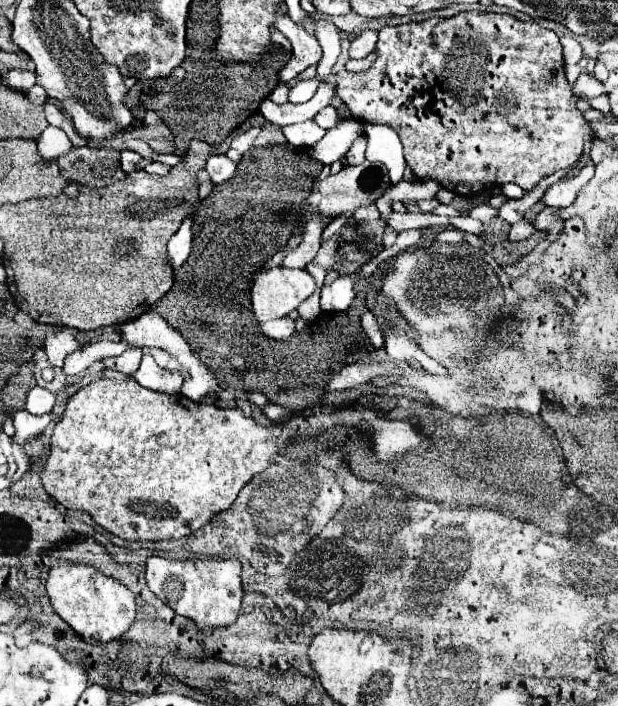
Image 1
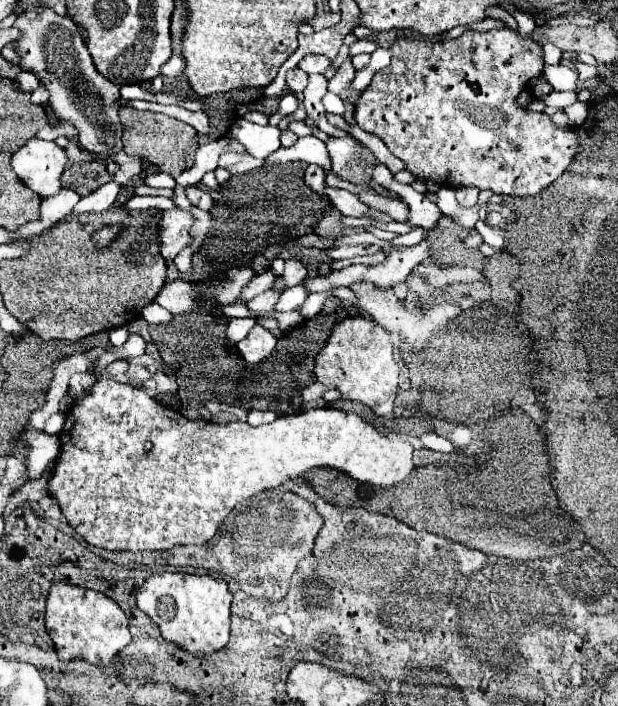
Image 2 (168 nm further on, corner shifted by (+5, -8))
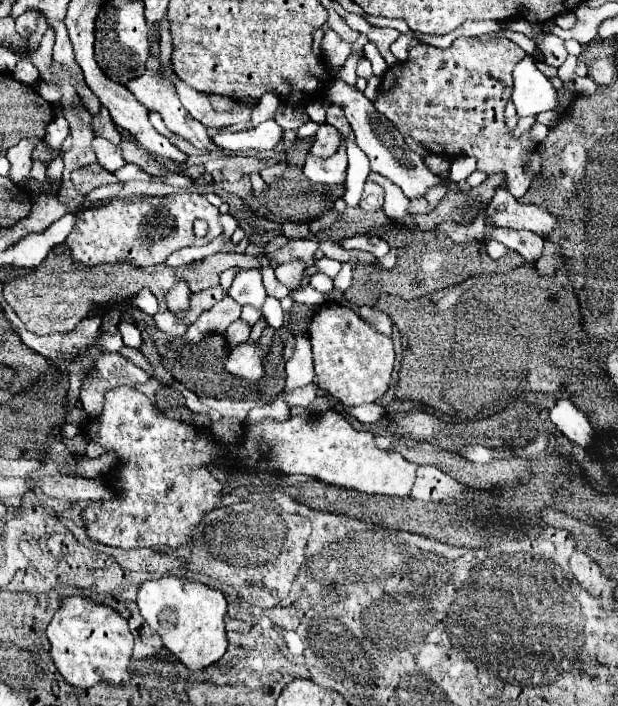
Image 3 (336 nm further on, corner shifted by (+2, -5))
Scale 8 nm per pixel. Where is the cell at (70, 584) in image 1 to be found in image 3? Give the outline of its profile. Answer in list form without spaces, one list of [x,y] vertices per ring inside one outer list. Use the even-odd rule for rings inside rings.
[[[67,596],[61,608],[47,626],[47,638],[51,642],[51,658],[59,674],[75,688],[91,688],[99,682],[127,686],[131,674],[131,652],[133,634],[129,632],[127,620],[115,610],[103,604],[95,604],[87,598]]]

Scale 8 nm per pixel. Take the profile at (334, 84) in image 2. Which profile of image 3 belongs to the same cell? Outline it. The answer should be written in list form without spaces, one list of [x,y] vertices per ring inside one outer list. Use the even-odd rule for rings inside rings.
[[[333,80],[333,84],[329,86],[329,90],[325,90],[325,98],[327,98],[331,104],[343,106],[345,116],[347,116],[353,132],[355,132],[355,142],[357,142],[357,146],[359,146],[359,148],[367,154],[367,158],[371,160],[371,170],[377,172],[377,174],[381,174],[381,176],[385,176],[385,178],[389,178],[395,186],[399,186],[399,188],[403,190],[403,194],[405,194],[409,200],[413,200],[413,198],[423,198],[423,196],[425,196],[431,188],[435,188],[435,186],[445,186],[447,192],[461,192],[461,186],[459,186],[459,184],[449,182],[449,180],[441,180],[437,174],[433,174],[433,172],[427,168],[425,160],[407,146],[407,142],[403,140],[401,132],[399,132],[385,116],[375,110],[373,102],[369,102],[363,92],[359,92],[357,88],[349,86],[349,84],[341,82],[341,80]]]

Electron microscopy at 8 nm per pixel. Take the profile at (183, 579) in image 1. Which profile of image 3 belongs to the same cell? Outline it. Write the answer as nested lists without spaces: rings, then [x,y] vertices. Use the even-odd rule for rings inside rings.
[[[161,576],[141,584],[137,606],[145,622],[161,636],[163,646],[189,670],[203,670],[225,654],[227,636],[223,618],[227,612],[227,600],[221,590],[211,590],[201,582],[189,582],[187,578]]]

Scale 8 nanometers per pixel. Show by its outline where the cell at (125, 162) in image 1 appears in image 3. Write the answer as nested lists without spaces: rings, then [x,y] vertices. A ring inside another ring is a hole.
[[[93,138],[91,144],[93,144],[95,152],[97,152],[99,164],[101,164],[105,170],[115,172],[115,170],[119,170],[121,166],[125,166],[125,160],[123,160],[123,156],[121,156],[121,148],[119,148],[119,146],[115,146],[115,144],[111,144],[111,142],[103,140],[103,138]]]

